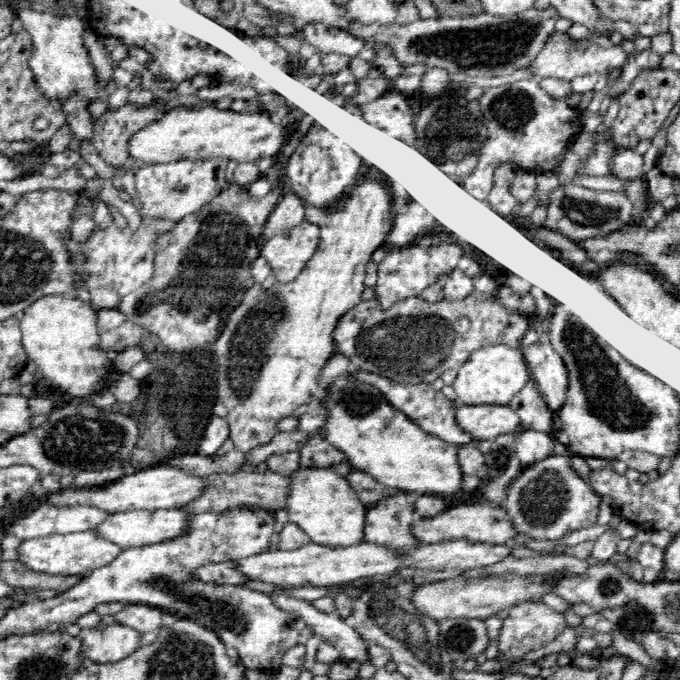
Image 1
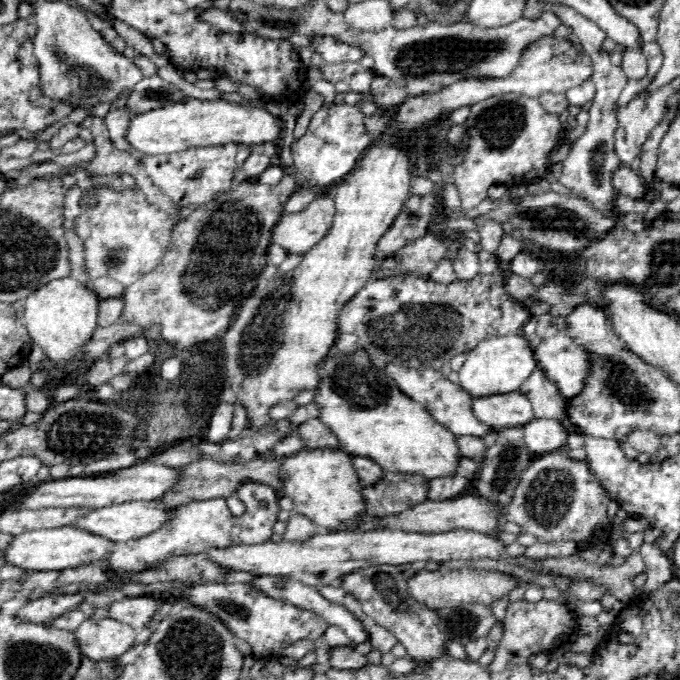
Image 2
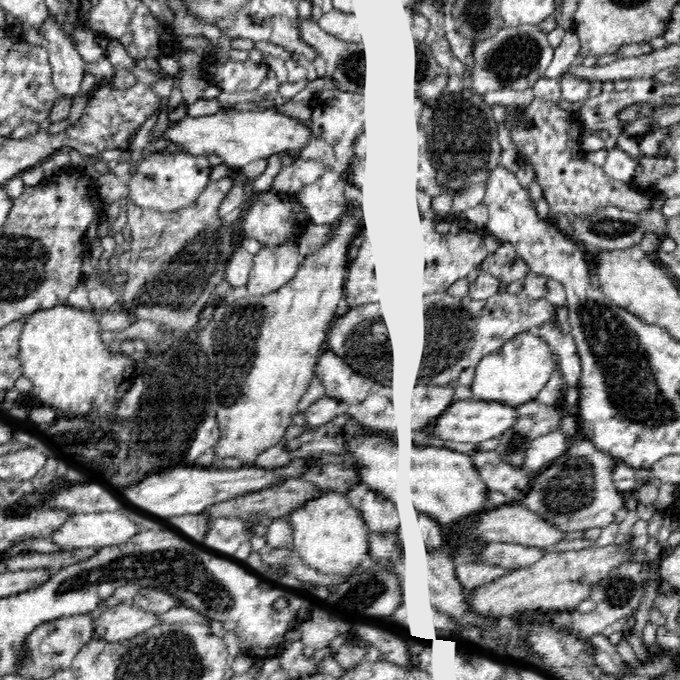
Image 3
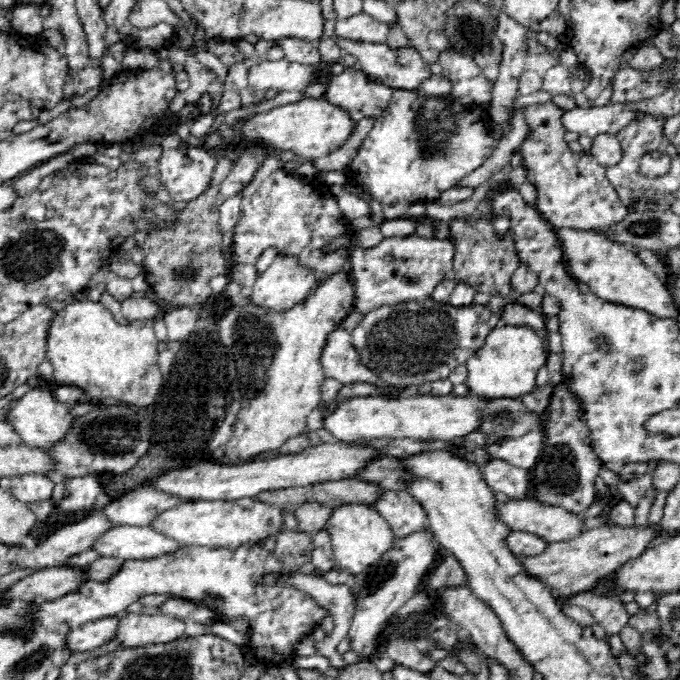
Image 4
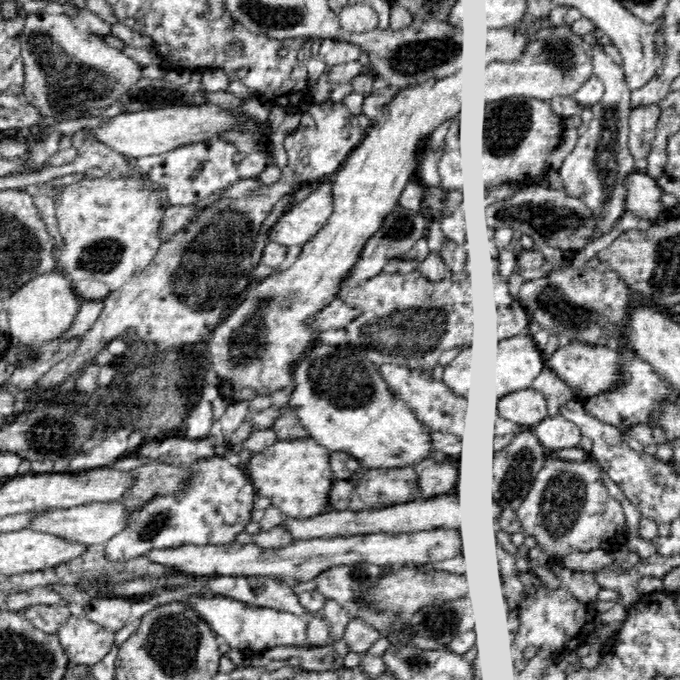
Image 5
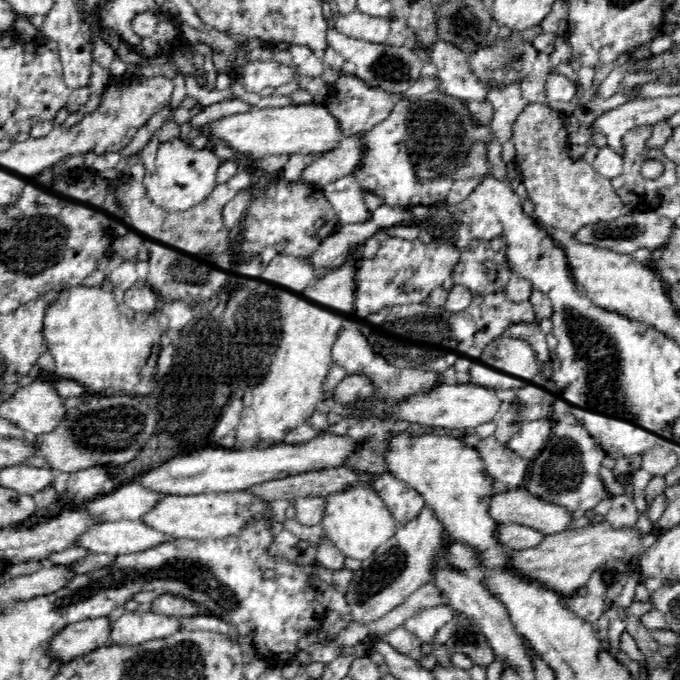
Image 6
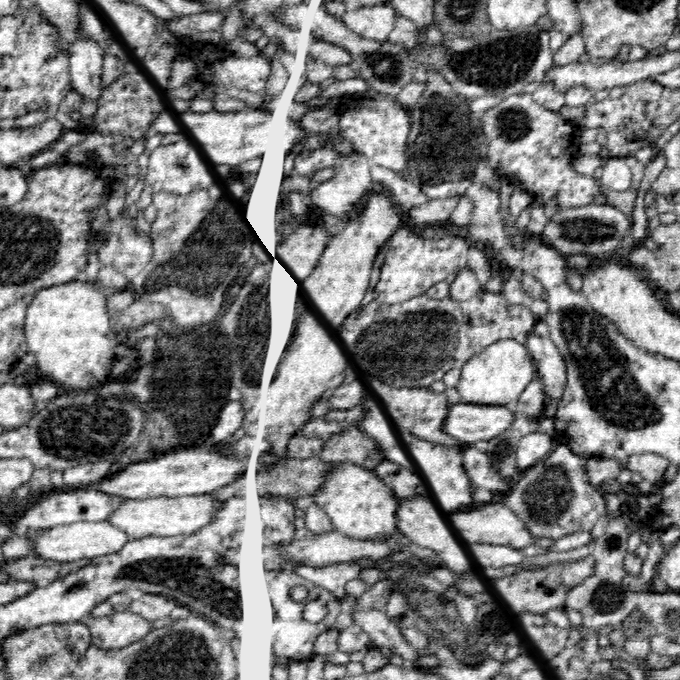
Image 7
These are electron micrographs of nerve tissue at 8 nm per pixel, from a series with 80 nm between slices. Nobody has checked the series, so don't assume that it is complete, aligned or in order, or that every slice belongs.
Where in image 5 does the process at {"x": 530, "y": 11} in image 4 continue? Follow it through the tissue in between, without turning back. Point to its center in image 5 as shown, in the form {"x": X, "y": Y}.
{"x": 502, "y": 3}

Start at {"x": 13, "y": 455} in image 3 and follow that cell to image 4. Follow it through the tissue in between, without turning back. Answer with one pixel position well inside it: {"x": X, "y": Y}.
{"x": 32, "y": 489}

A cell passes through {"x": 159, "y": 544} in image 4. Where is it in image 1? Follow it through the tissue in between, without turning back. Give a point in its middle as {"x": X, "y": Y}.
{"x": 81, "y": 553}

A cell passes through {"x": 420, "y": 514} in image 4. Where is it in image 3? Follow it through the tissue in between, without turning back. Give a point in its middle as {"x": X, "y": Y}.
{"x": 382, "y": 517}

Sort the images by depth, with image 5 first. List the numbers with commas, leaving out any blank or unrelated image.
5, 2, 1, 7, 3, 6, 4

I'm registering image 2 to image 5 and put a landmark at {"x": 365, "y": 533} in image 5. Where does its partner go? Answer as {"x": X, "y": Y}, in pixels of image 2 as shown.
{"x": 385, "y": 532}

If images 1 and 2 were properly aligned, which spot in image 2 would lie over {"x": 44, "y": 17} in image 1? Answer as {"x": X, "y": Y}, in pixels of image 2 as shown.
{"x": 53, "y": 3}

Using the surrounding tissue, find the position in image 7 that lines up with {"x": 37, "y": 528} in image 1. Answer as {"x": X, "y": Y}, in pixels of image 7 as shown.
{"x": 33, "y": 518}

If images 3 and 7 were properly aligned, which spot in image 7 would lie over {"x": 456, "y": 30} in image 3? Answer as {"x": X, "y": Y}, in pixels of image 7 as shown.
{"x": 442, "y": 34}

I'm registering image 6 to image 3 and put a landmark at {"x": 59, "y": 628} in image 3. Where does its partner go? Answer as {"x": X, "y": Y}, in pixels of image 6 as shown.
{"x": 66, "y": 634}

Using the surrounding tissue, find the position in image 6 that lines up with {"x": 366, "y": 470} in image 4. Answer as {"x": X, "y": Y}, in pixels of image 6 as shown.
{"x": 370, "y": 461}

